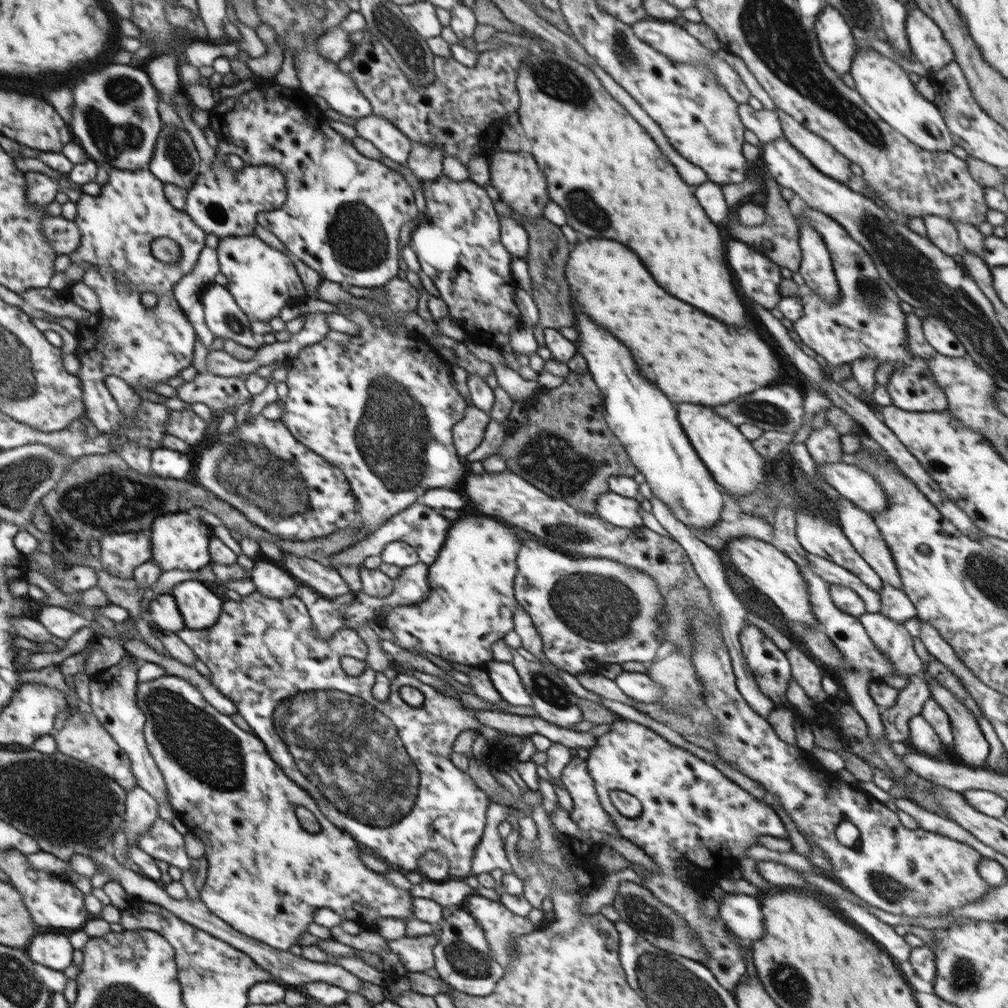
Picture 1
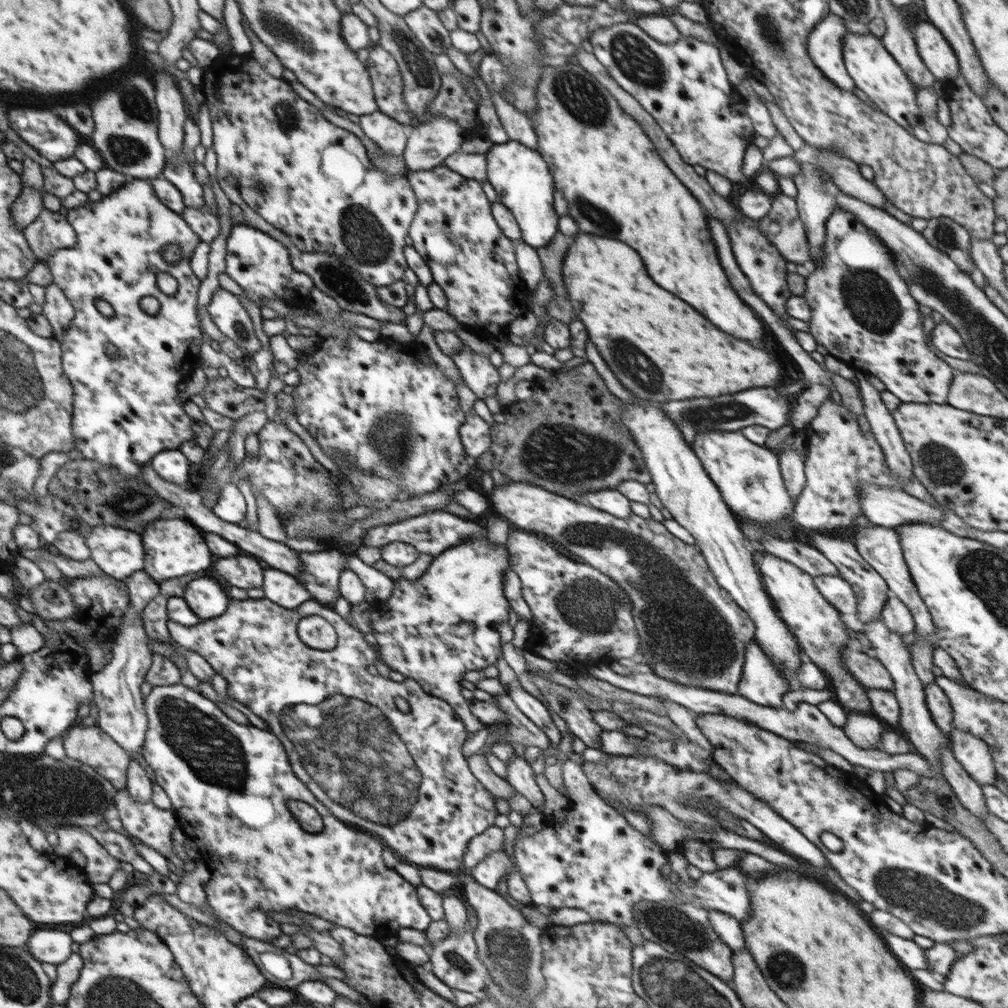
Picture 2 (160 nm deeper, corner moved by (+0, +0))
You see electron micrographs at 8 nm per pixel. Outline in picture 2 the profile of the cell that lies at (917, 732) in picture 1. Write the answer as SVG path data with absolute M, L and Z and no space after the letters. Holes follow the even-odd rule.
M950 741L945 748L941 748L939 751L943 762L944 779L950 784L960 805L974 814L977 819L984 819L986 815L990 815L986 802L984 802L984 796L982 796L981 785L976 783L956 760L950 749Z

